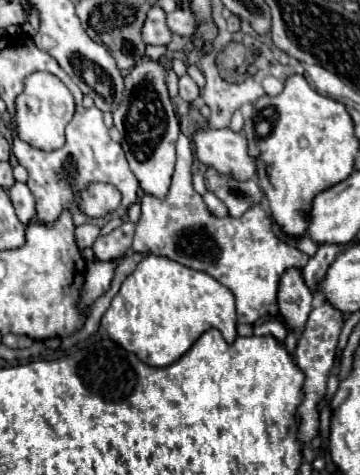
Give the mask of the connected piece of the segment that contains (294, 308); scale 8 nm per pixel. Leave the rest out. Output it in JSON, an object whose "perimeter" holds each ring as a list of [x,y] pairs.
{"perimeter":[[[290,267],[280,279],[278,305],[286,325],[298,333],[306,325],[308,313],[312,309],[312,297],[314,293],[310,293],[306,281],[302,281],[302,271],[298,267]]]}

